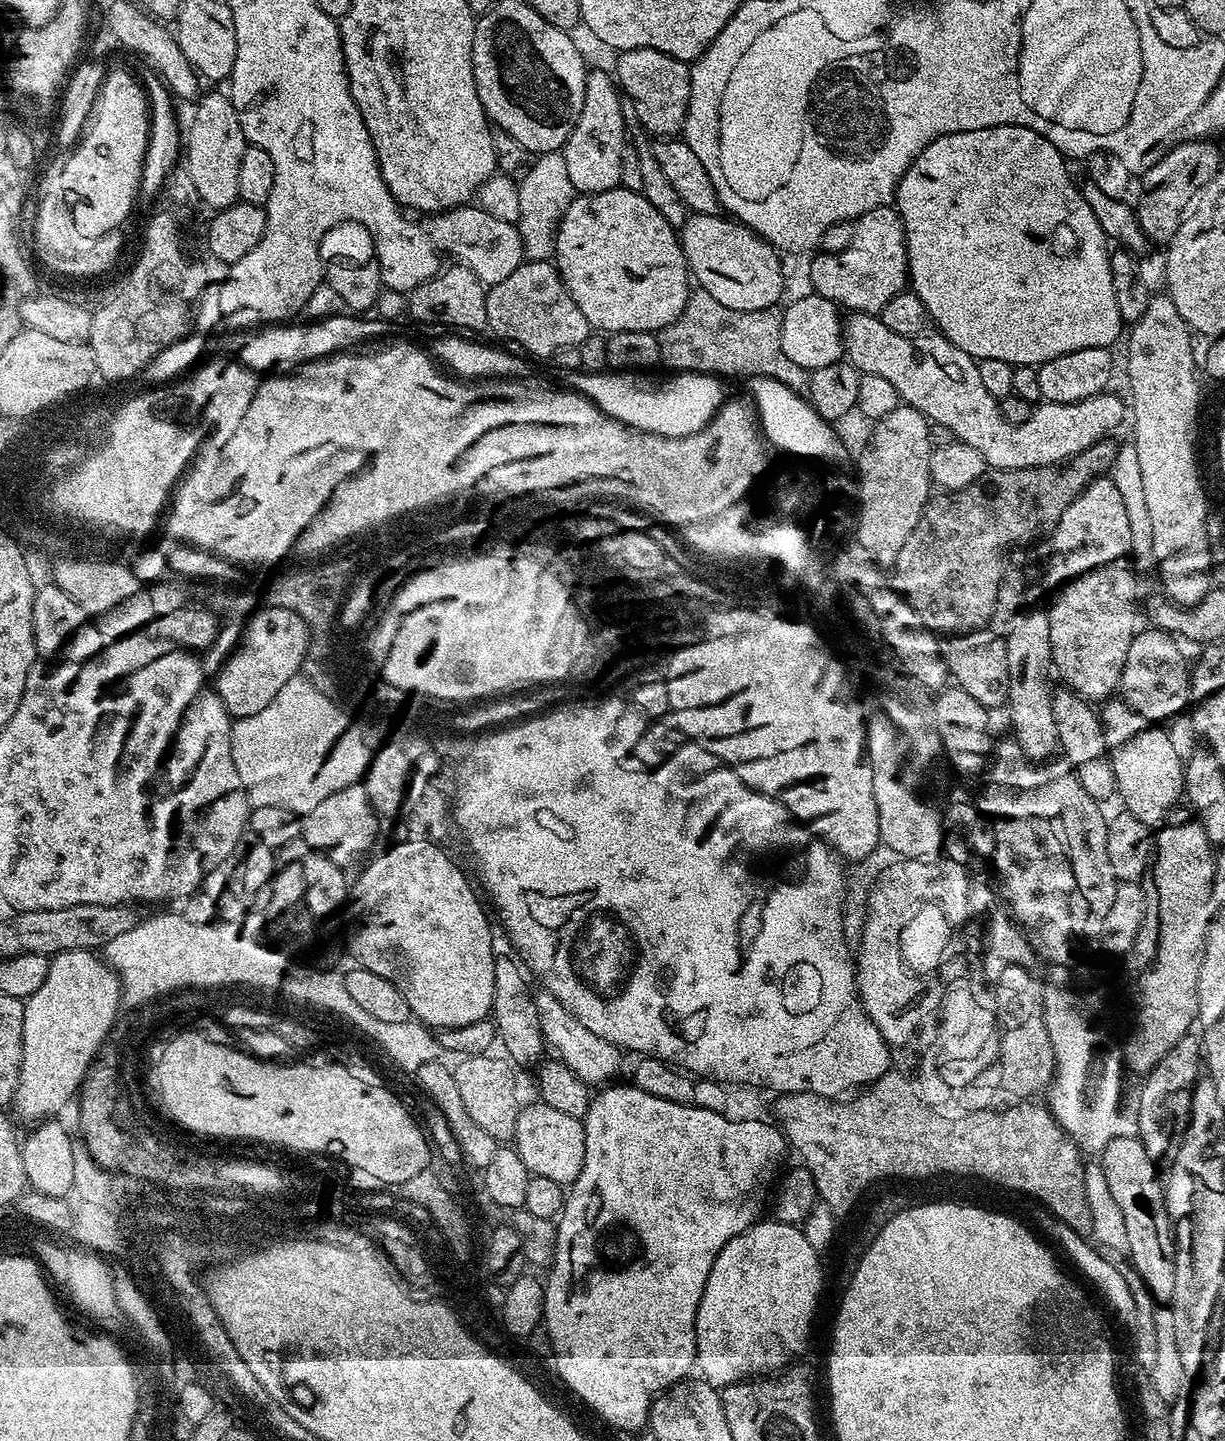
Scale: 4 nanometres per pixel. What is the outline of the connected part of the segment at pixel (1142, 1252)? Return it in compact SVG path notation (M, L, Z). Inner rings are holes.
M1120 1136L1117 1140L1107 1144L1102 1153L1102 1169L1105 1174L1106 1182L1109 1184L1110 1194L1114 1196L1114 1201L1118 1204L1123 1221L1128 1220L1128 1224L1132 1224L1132 1236L1125 1236L1124 1243L1126 1251L1132 1258L1131 1267L1140 1276L1140 1280L1147 1286L1148 1295L1156 1302L1171 1301L1174 1294L1174 1240L1169 1236L1136 1236L1136 1232L1152 1232L1152 1228L1156 1228L1156 1224L1152 1224L1152 1220L1156 1220L1156 1216L1160 1216L1160 1220L1169 1220L1168 1212L1164 1209L1164 1204L1140 1204L1140 1196L1148 1196L1148 1192L1152 1192L1152 1188L1148 1188L1148 1184L1152 1184L1154 1176L1148 1176L1148 1172L1158 1172L1157 1165L1151 1168L1144 1168L1144 1164L1140 1164L1140 1152L1132 1152L1132 1141L1136 1136Z

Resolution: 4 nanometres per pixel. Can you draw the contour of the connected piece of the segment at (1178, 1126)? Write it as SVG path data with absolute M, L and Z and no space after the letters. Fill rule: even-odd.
M1183 1036L1174 1046L1174 1050L1170 1050L1166 1058L1162 1058L1162 1062L1158 1062L1158 1066L1154 1066L1151 1072L1143 1077L1140 1102L1134 1107L1136 1136L1146 1154L1155 1162L1160 1162L1164 1155L1167 1157L1175 1149L1182 1132L1185 1110L1190 1106L1192 1091L1202 1072L1202 1044L1197 1037L1195 1040L1194 1036Z

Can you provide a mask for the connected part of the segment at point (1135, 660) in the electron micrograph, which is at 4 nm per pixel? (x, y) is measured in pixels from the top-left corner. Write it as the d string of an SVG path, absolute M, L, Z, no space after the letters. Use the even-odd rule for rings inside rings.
M1155 626L1137 631L1126 654L1126 666L1120 676L1124 703L1131 706L1145 722L1164 722L1187 709L1190 693L1190 664L1184 661L1180 648L1169 633ZM1124 692L1124 693L1123 693ZM1188 704L1188 705L1187 705Z

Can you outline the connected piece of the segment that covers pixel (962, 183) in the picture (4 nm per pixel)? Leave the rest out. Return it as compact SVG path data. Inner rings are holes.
M1007 124L1006 126L994 126L986 130L970 130L969 132L951 132L948 136L938 138L934 142L930 142L930 146L926 146L920 151L918 159L912 163L906 170L906 174L900 179L900 184L896 187L894 197L894 207L900 213L900 217L904 219L904 229L908 234L908 272L910 275L911 291L916 293L918 298L922 298L922 302L926 302L926 310L930 310L935 327L939 329L943 336L954 346L958 346L966 354L970 354L977 361L986 358L998 358L1002 362L1010 365L1030 364L1039 366L1053 360L1056 356L1061 356L1067 352L1074 350L1082 350L1083 348L1108 348L1120 336L1120 324L1122 325L1122 317L1118 310L1118 298L1114 290L1115 275L1112 270L1112 257L1110 255L1110 241L1105 236L1102 226L1098 226L1098 218L1094 218L1094 210L1090 210L1090 206L1086 202L1081 185L1072 181L1072 176L1068 173L1069 161L1063 152L1059 152L1056 147L1048 141L1042 134L1038 134L1033 128L1023 128L1022 126L1014 126Z

